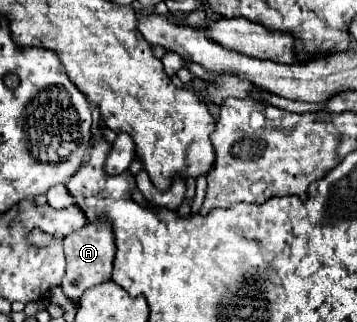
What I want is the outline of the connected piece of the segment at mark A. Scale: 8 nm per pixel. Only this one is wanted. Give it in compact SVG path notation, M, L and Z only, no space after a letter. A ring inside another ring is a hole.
M98 219L94 223L88 223L86 227L82 227L80 231L70 233L64 239L64 253L68 259L68 267L66 267L66 275L62 279L62 291L72 297L74 301L80 299L80 295L88 289L94 287L102 281L108 281L112 275L112 261L114 261L114 237L112 237L112 229L110 223L106 219Z

